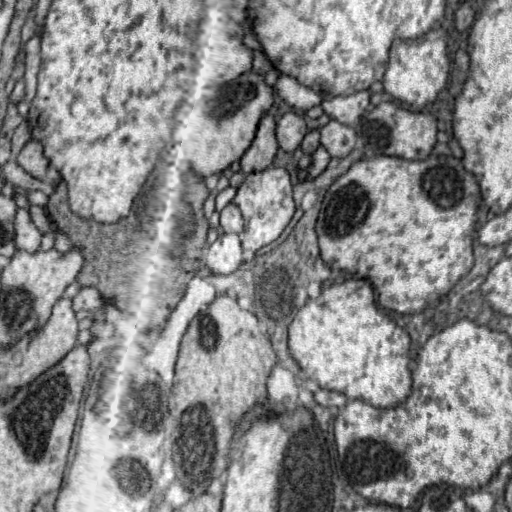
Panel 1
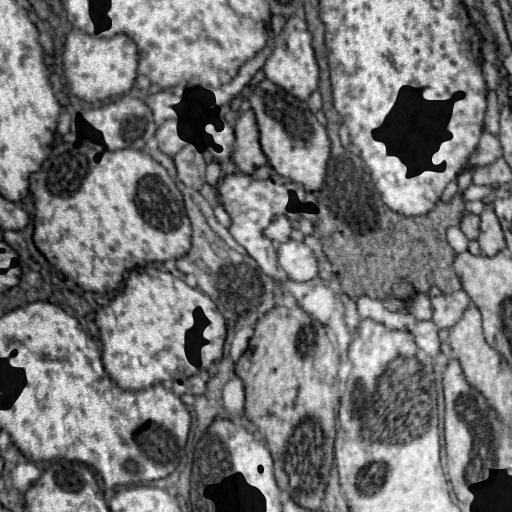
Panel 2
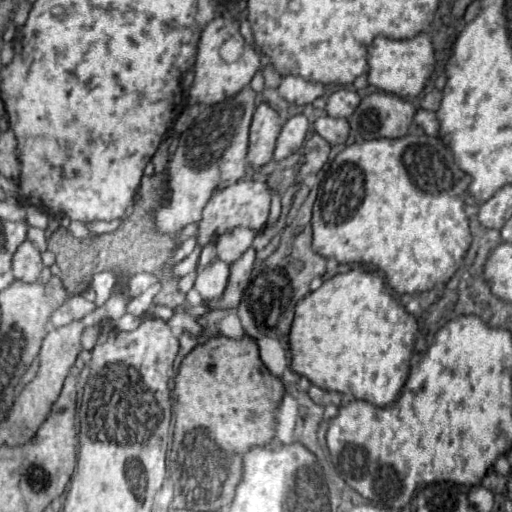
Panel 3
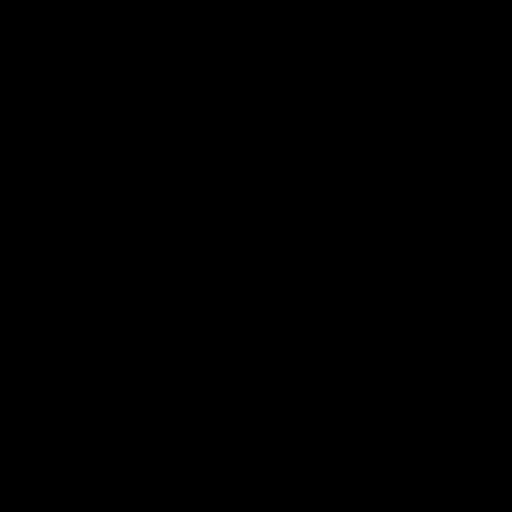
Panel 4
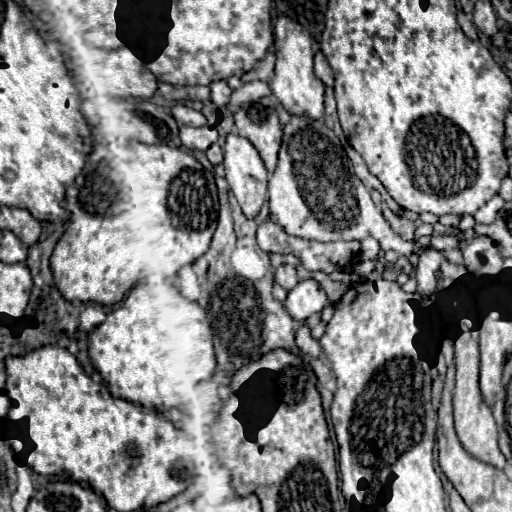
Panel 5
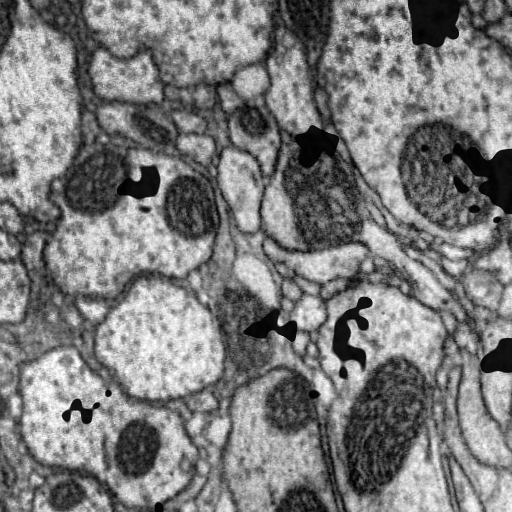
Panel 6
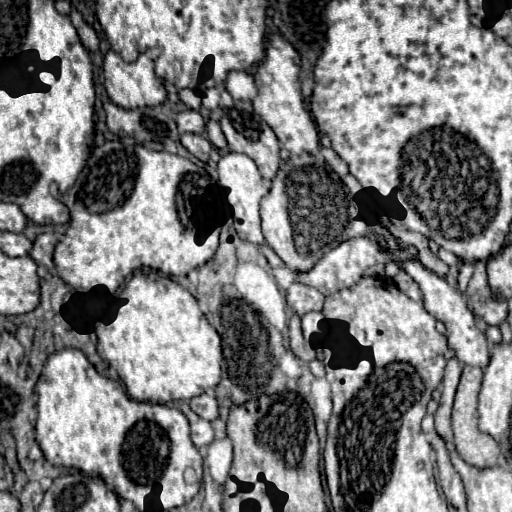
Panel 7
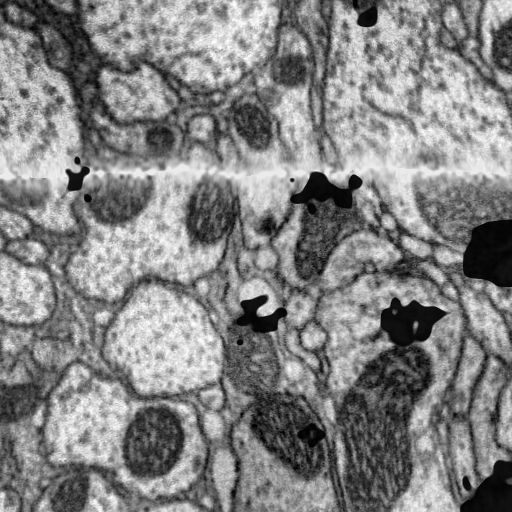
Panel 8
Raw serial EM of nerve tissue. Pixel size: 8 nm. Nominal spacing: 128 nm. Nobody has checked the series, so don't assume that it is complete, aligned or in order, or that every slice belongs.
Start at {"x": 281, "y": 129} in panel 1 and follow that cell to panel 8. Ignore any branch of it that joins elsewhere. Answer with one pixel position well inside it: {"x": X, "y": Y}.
{"x": 264, "y": 203}

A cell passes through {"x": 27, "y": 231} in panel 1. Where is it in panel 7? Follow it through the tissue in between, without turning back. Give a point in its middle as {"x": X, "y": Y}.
{"x": 481, "y": 301}

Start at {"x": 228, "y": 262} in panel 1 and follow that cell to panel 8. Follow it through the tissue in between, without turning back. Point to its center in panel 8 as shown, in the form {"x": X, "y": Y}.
{"x": 314, "y": 337}

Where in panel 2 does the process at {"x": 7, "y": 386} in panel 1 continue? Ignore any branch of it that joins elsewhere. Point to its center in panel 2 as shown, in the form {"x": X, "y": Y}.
{"x": 483, "y": 367}

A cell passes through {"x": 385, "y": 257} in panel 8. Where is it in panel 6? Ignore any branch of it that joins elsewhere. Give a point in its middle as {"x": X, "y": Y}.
{"x": 322, "y": 267}

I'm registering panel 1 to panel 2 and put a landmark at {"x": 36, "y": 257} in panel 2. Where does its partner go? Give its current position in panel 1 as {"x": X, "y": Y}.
{"x": 466, "y": 278}

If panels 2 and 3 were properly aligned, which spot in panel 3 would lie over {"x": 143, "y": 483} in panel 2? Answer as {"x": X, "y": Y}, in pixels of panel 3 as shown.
{"x": 377, "y": 501}

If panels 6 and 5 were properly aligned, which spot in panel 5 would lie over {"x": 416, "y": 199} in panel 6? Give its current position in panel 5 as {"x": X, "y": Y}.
{"x": 414, "y": 187}

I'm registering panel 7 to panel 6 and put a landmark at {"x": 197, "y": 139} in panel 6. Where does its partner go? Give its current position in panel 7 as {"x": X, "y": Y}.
{"x": 194, "y": 136}

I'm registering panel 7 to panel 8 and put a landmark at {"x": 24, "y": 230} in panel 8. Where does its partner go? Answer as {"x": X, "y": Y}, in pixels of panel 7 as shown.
{"x": 14, "y": 223}

